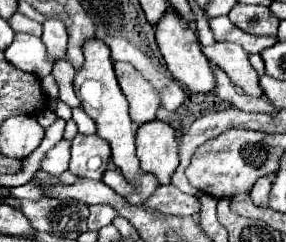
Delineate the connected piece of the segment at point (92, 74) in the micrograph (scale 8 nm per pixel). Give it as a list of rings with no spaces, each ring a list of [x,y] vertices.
[[[92,39],[92,41],[84,43],[84,57],[86,57],[86,61],[74,77],[74,91],[82,101],[82,109],[98,125],[98,135],[110,143],[114,165],[120,169],[120,173],[126,177],[126,181],[132,187],[138,187],[142,169],[140,169],[140,161],[136,157],[136,125],[132,123],[132,119],[128,115],[128,101],[122,95],[120,85],[116,81],[116,75],[112,69],[112,59],[110,59],[110,49],[100,39]]]

